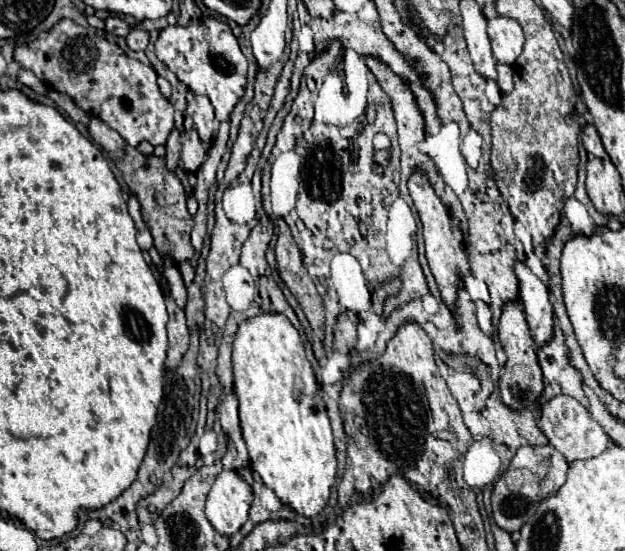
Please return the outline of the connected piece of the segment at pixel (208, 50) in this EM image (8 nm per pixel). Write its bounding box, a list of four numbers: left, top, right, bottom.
[155,16,247,120]

